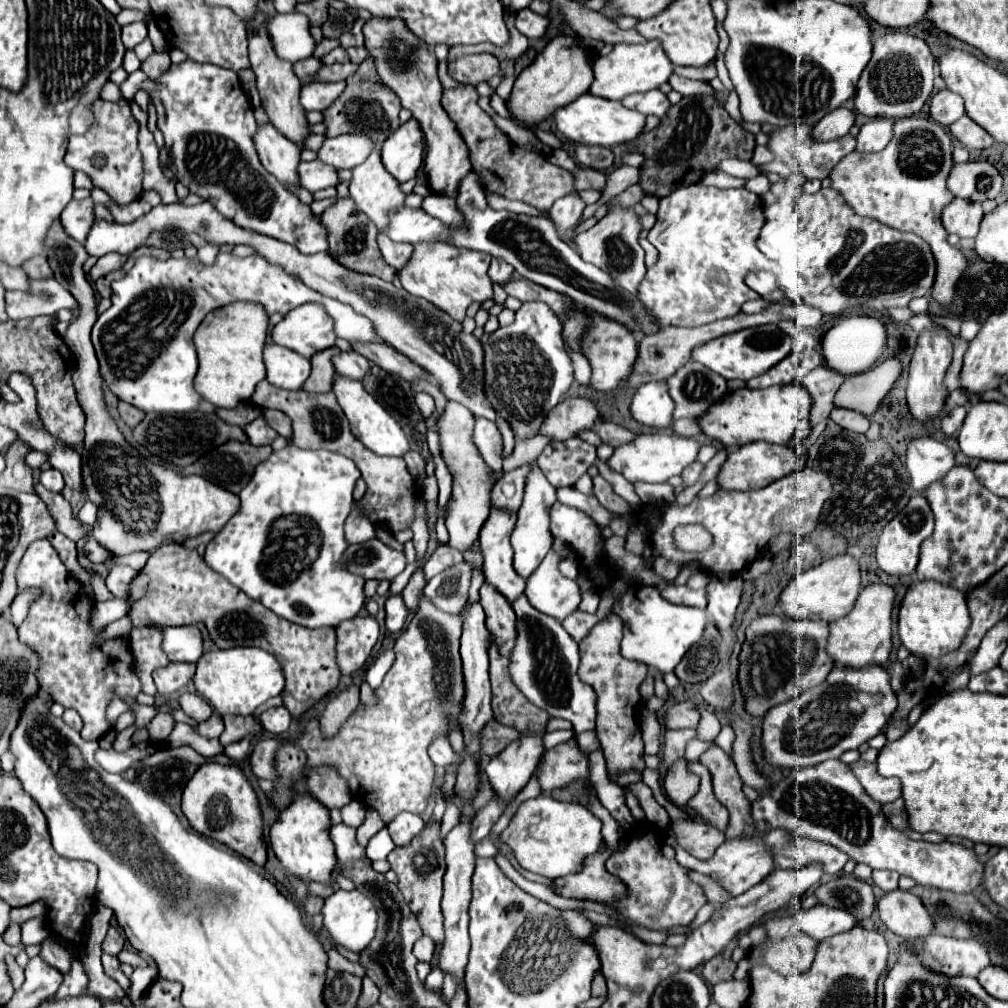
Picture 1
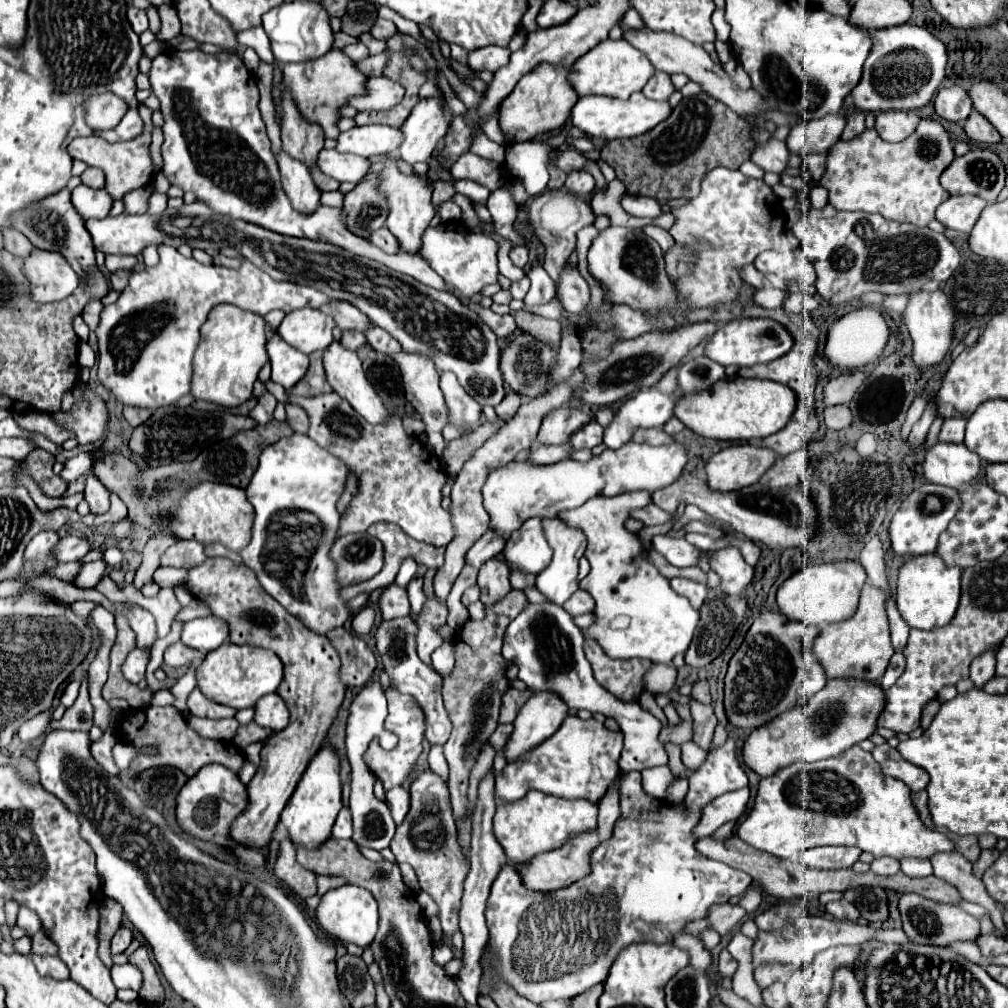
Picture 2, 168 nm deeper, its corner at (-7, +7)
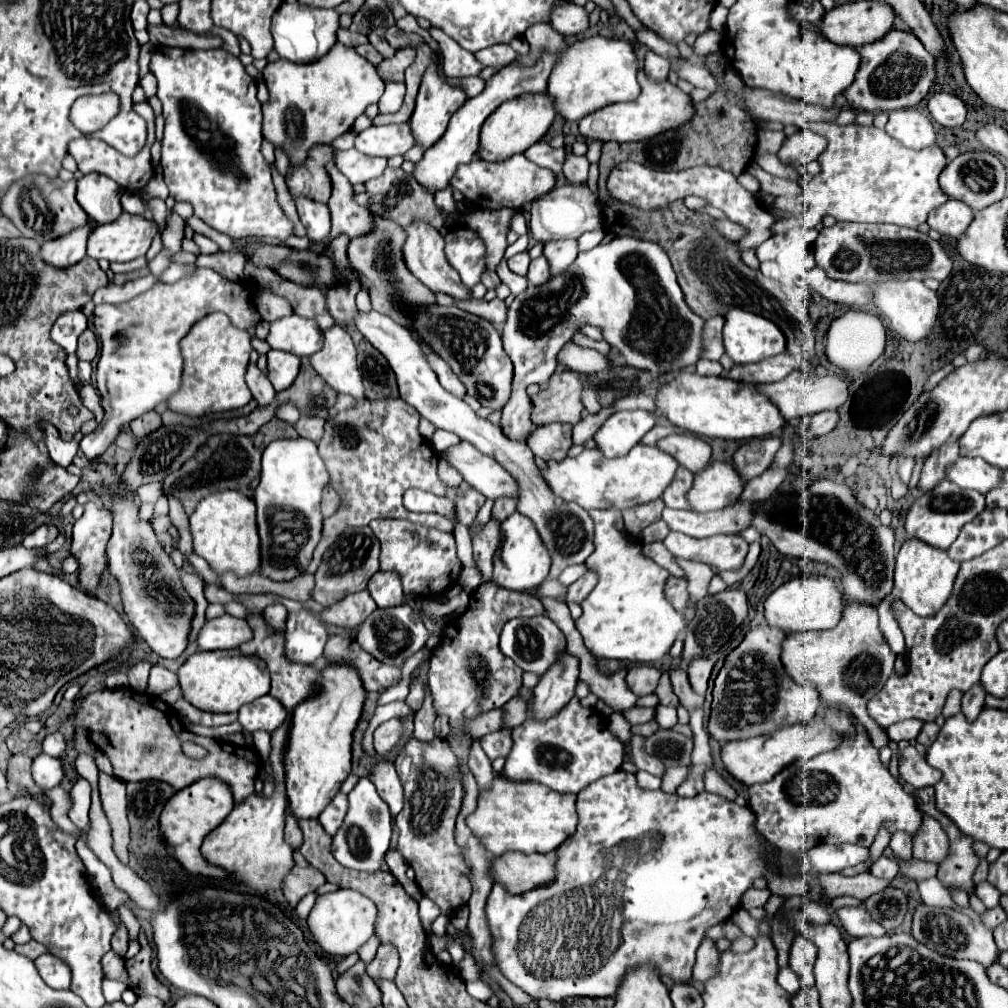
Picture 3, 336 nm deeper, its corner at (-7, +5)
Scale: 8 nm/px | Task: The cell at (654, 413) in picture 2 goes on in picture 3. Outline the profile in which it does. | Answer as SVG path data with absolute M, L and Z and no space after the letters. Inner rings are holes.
M632 409L612 413L596 431L594 441L606 457L622 457L656 425L656 411Z

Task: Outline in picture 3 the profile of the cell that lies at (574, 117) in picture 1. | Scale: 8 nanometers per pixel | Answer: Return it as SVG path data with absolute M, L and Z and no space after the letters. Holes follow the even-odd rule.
M638 73L638 83L642 87L642 93L638 95L636 101L612 103L602 109L596 109L594 113L588 113L578 121L580 133L588 141L618 141L618 143L644 141L674 125L682 125L682 121L686 121L686 117L694 113L692 99L670 81L664 81L662 85L654 85L654 81L646 77L646 73Z

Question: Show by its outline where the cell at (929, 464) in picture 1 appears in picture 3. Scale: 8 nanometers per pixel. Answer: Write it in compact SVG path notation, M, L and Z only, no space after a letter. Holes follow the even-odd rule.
M958 457L956 463L946 467L946 479L956 483L962 489L974 489L980 493L988 493L994 485L998 485L1002 469L988 465L980 457Z

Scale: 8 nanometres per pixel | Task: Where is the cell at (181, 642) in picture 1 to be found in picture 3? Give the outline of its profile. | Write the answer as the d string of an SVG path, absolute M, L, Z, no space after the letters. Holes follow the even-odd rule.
M222 615L216 619L208 619L198 633L198 647L202 651L216 649L234 649L250 637L248 623L244 619L236 619L232 615Z

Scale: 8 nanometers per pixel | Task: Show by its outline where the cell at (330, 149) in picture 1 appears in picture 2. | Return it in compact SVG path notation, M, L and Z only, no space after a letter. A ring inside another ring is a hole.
M366 125L340 133L338 151L362 157L394 153L402 145L402 131L390 125Z

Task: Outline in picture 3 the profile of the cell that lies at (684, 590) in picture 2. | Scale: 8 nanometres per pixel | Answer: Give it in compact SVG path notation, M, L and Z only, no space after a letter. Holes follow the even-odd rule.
M670 577L666 583L666 597L680 613L684 613L688 609L688 581Z

